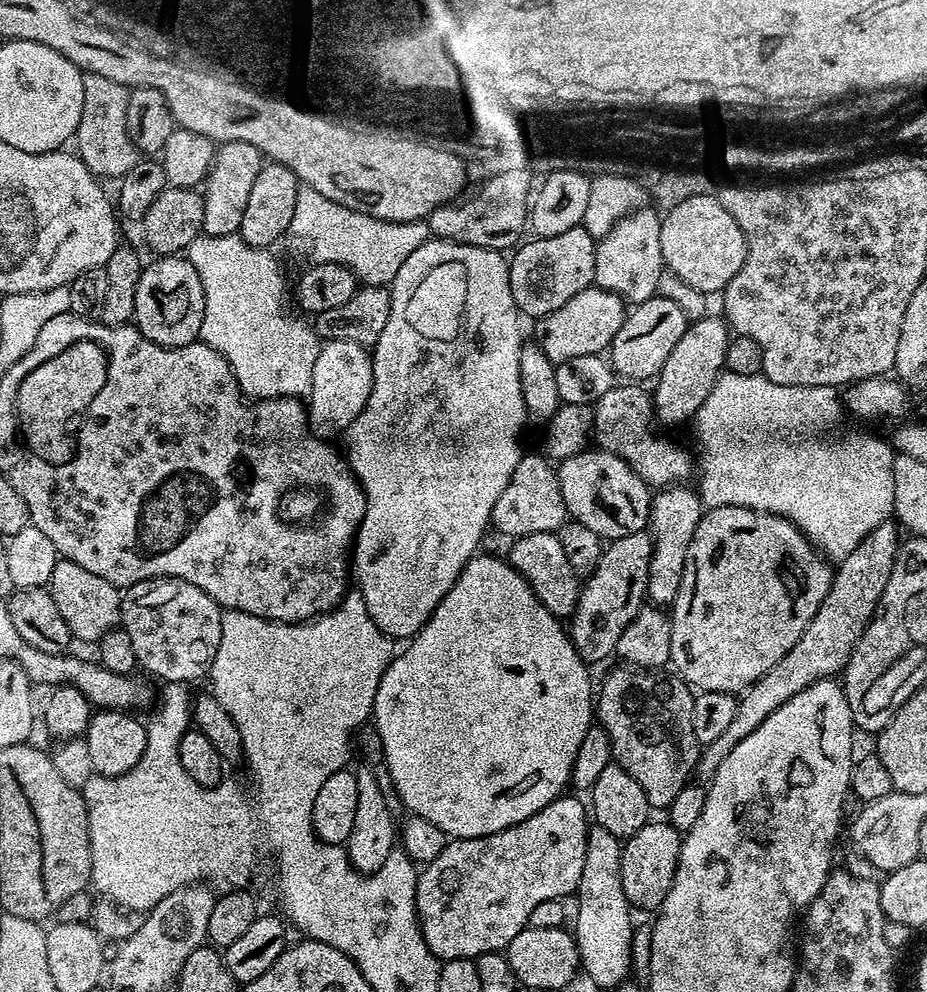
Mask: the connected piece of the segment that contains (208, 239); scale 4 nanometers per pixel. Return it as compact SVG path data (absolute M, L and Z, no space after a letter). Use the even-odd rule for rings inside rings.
M240 235L197 236L190 242L186 259L198 270L204 291L204 317L200 340L217 348L232 367L245 397L256 400L307 397L314 378L314 362L320 353L321 337L292 316L284 316L284 276L271 251L250 246Z

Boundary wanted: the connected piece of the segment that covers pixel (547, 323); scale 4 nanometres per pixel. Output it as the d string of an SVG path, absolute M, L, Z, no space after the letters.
M591 286L575 294L564 306L541 319L535 325L537 328L534 340L540 345L542 354L546 354L546 358L555 365L570 362L570 358L595 356L603 353L611 345L614 334L622 330L625 315L624 299L605 288Z

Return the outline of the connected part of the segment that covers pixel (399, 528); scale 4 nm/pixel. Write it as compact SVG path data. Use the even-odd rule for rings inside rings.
M430 238L422 246L418 246L418 250L414 250L414 254L410 254L410 258L406 258L406 262L402 262L402 266L398 270L398 274L392 280L390 291L392 301L390 302L390 318L386 318L386 327L382 330L382 334L378 334L378 342L371 349L370 355L372 358L372 389L370 390L370 398L366 402L366 406L362 410L362 414L358 414L358 418L354 418L354 422L350 422L348 428L343 429L344 448L346 459L352 472L355 473L357 480L364 490L366 498L366 514L362 518L360 528L356 532L354 541L354 580L360 583L358 595L363 600L366 610L370 614L370 618L374 623L382 629L382 631L393 638L405 636L411 638L423 628L434 614L434 610L442 602L442 598L446 598L446 594L454 586L454 582L458 582L458 578L462 574L462 570L468 565L469 560L477 555L480 544L480 539L484 536L484 531L489 531L492 523L492 511L494 510L494 502L498 502L498 494L502 494L502 490L506 490L506 482L510 482L510 474L514 474L514 466L518 466L522 455L520 449L520 431L523 430L524 424L528 420L528 411L524 405L522 398L522 382L520 381L520 371L518 370L518 362L520 361L520 350L522 347L522 339L520 340L520 321L522 315L519 309L516 308L514 295L510 290L510 274L508 273L509 261L506 259L503 251L494 248L483 248L482 246L470 246L469 244L455 244L452 240L437 240Z

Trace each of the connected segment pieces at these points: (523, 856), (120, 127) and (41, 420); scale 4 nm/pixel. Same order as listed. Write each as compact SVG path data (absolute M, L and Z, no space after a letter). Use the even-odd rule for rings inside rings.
M561 794L533 811L525 820L489 836L449 839L438 858L423 865L416 877L416 914L424 939L436 959L467 960L507 949L508 943L528 927L528 919L541 902L564 900L575 893L590 850L590 812L576 796Z
M85 73L83 78L82 116L79 118L74 145L77 156L97 177L119 178L140 161L140 153L133 146L125 130L125 114L129 89L102 75Z
M89 340L72 343L54 358L28 372L16 392L19 435L32 453L50 465L65 465L76 453L77 423L98 396L108 377L108 356L104 348Z

